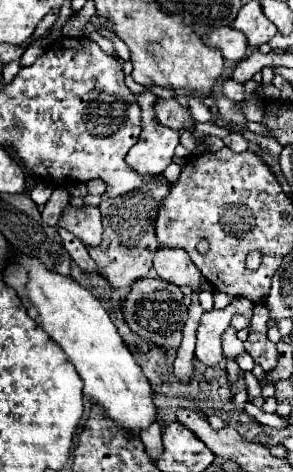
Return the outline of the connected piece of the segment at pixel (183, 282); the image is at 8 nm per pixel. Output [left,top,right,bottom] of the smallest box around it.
[153,248,201,292]

